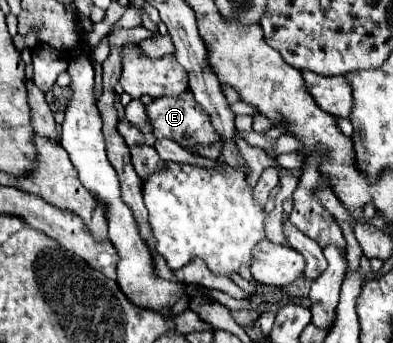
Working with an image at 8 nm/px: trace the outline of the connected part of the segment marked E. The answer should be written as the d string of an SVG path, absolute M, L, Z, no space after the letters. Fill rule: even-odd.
M185 91L177 97L161 97L153 99L153 103L147 105L147 119L153 129L155 139L171 139L177 141L181 147L195 147L195 145L211 145L219 141L217 131L211 127L207 113L191 99L191 91Z

